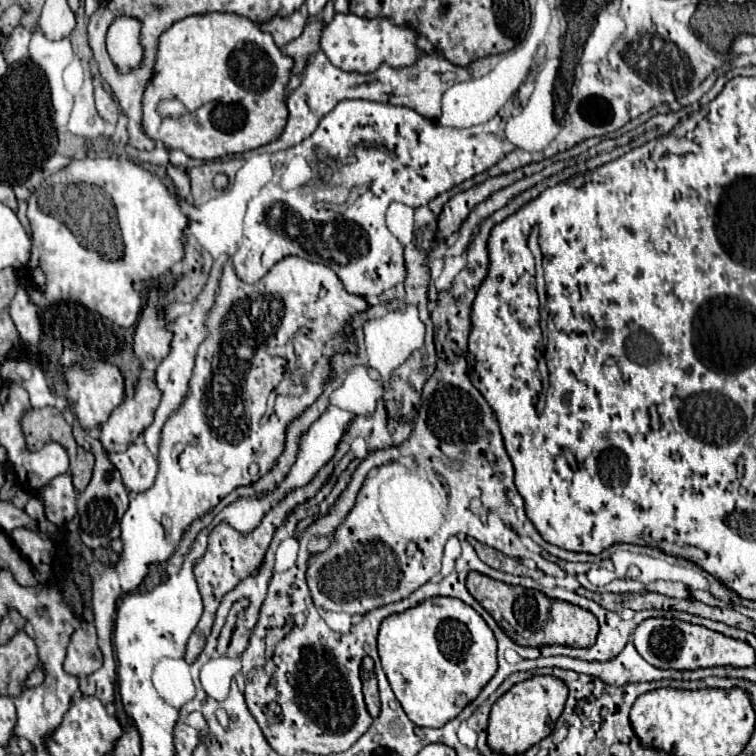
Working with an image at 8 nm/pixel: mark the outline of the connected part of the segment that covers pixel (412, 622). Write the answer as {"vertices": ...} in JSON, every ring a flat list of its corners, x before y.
{"vertices":[[435,596,401,614,387,616,381,622,377,644,397,700,409,720,423,728,441,728,453,720,497,672,493,630,459,598]]}

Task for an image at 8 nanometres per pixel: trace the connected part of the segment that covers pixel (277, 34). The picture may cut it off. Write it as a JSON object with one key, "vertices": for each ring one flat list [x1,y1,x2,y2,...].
{"vertices":[[295,10,291,16,273,16,271,20,259,24,261,30,267,30,279,48,285,48,287,42,295,40,307,24,307,18]]}

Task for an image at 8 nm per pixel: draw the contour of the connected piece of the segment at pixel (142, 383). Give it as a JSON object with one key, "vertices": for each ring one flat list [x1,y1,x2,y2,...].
{"vertices":[[141,370,135,394,125,398,119,408,111,412,111,416,99,426,105,452,121,452,151,424,153,412,159,406,161,392,153,382,153,372]]}

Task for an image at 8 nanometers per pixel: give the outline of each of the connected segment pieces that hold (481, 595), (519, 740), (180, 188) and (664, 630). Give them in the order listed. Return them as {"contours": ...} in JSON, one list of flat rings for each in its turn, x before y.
{"contours":[[[469,572,467,576,469,594,495,618,499,628,523,646,545,646,545,644,565,644,575,648,589,648,595,644,599,624,597,618,571,602,547,598,539,590,529,590,523,586,511,586,493,580,481,572]],[[533,676,515,684,507,690,491,708,489,716,489,746,503,754,521,754,545,736,549,736,555,728,557,718,563,712,567,700,567,686,563,680,555,676]],[[171,162,167,164,167,174,169,178,175,182,175,188,177,188,177,194,181,200,187,200,191,196,191,188,189,188,189,176,185,170,173,166]],[[647,618,633,632,637,652,657,668,707,668,707,666,753,666,755,650,737,638,723,636,705,626,683,622,677,618]]]}

